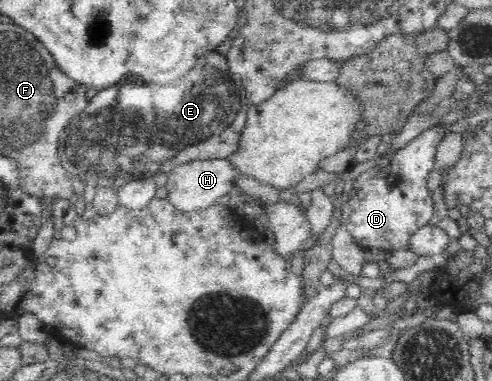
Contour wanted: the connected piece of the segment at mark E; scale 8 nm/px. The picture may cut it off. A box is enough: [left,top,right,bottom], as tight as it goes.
[58,51,250,192]

